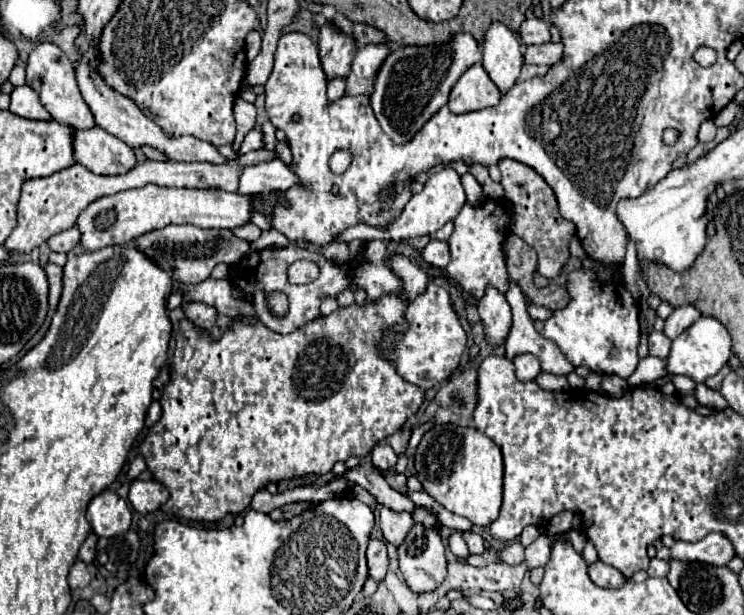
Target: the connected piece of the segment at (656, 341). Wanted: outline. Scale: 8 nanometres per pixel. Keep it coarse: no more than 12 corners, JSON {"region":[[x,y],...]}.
{"region":[[653,330],[649,334],[649,356],[667,358],[671,340]]}

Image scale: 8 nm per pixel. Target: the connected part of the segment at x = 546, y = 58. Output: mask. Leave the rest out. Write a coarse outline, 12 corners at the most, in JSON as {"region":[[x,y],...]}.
{"region":[[561,42],[527,46],[525,64],[557,64]]}

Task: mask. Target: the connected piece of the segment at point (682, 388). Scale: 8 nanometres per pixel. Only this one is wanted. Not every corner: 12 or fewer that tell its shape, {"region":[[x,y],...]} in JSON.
{"region":[[671,376],[679,394],[693,394],[695,382],[687,376]]}

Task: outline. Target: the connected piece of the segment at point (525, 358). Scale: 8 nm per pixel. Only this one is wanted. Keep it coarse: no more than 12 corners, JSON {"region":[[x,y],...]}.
{"region":[[521,354],[513,360],[517,378],[535,380],[541,372],[539,358]]}

